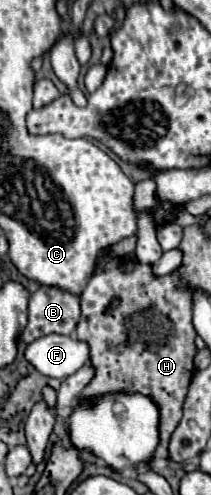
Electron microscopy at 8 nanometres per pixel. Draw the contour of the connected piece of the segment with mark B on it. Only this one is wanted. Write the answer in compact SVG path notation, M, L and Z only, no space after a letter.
M38 287L30 297L28 325L22 333L24 343L50 333L70 335L80 321L80 297L58 287Z

